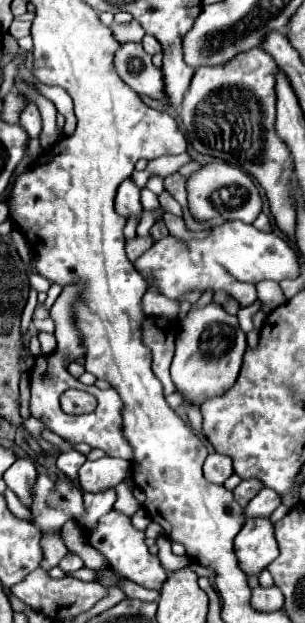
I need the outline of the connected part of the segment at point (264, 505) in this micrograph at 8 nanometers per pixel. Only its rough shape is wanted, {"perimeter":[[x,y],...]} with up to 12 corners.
{"perimeter":[[263,487],[247,505],[247,517],[269,517],[281,497]]}

